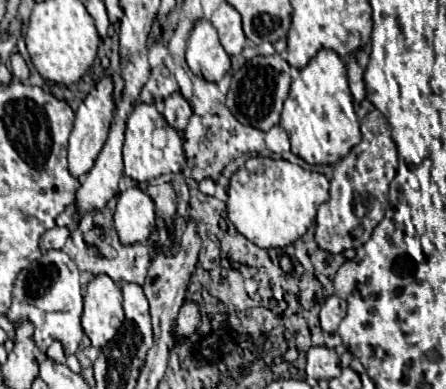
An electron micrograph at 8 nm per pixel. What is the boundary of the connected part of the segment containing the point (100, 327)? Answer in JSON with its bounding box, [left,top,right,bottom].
[82,275,124,347]

